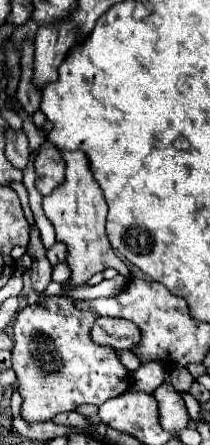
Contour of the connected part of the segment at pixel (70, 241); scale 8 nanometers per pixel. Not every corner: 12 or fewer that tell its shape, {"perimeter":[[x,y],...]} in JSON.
{"perimeter":[[61,152],[65,184],[43,198],[67,246],[71,288],[111,267],[107,204],[83,152]]}

